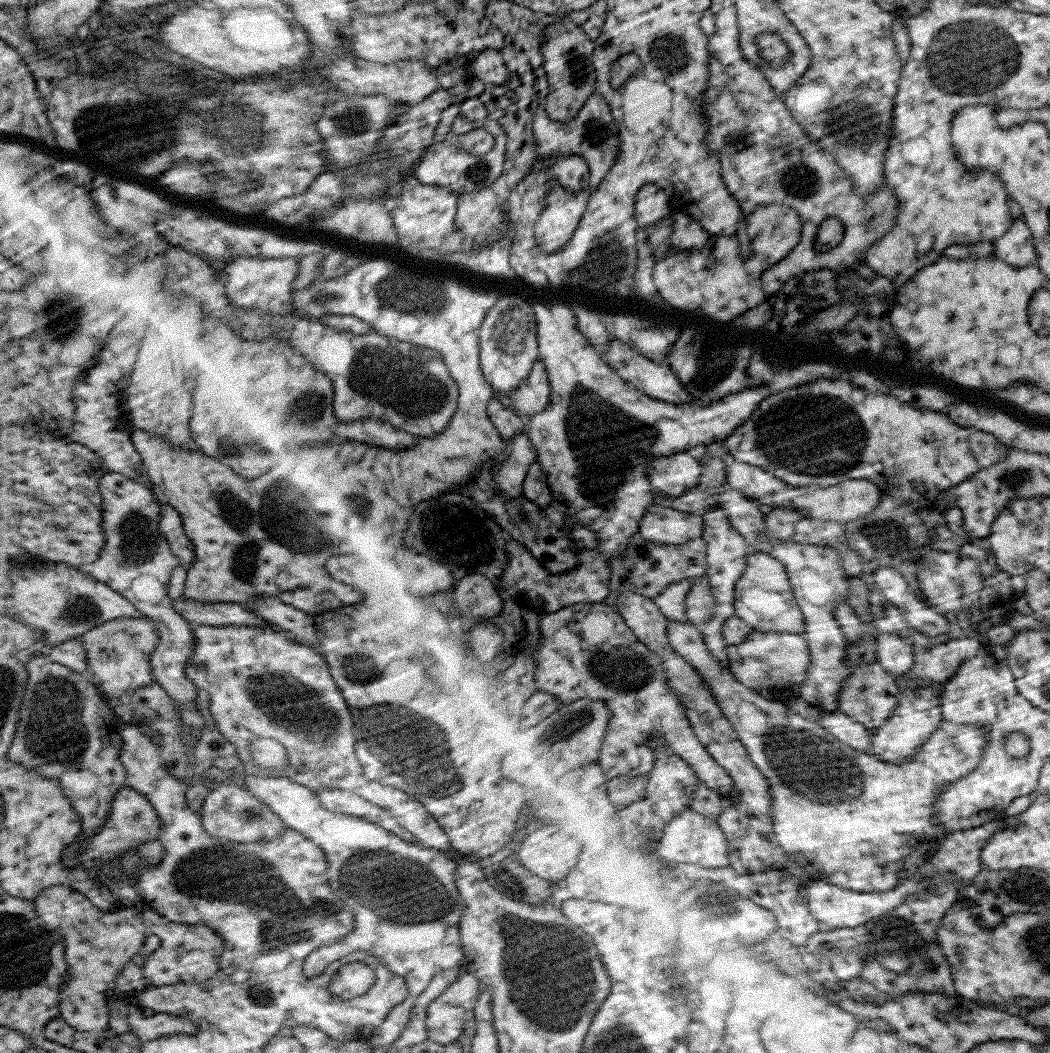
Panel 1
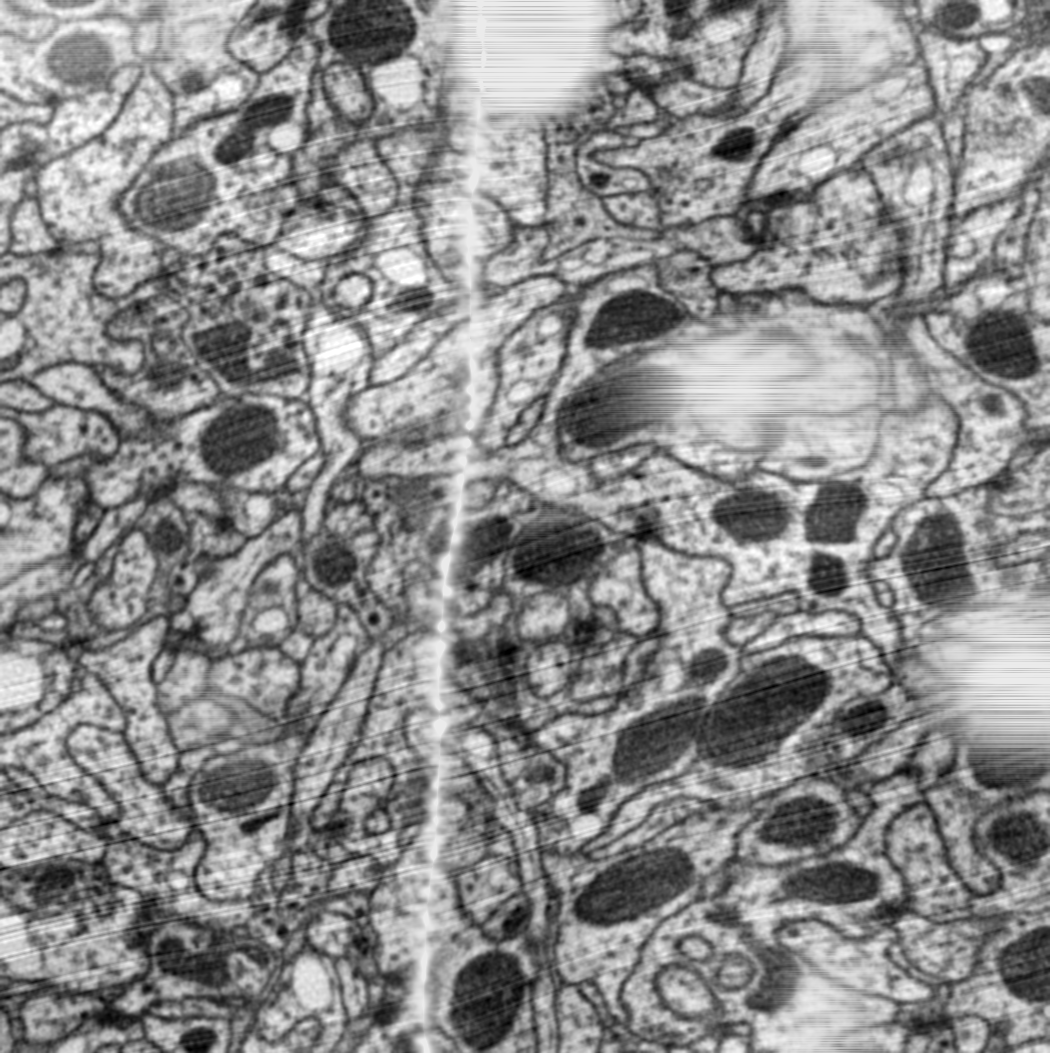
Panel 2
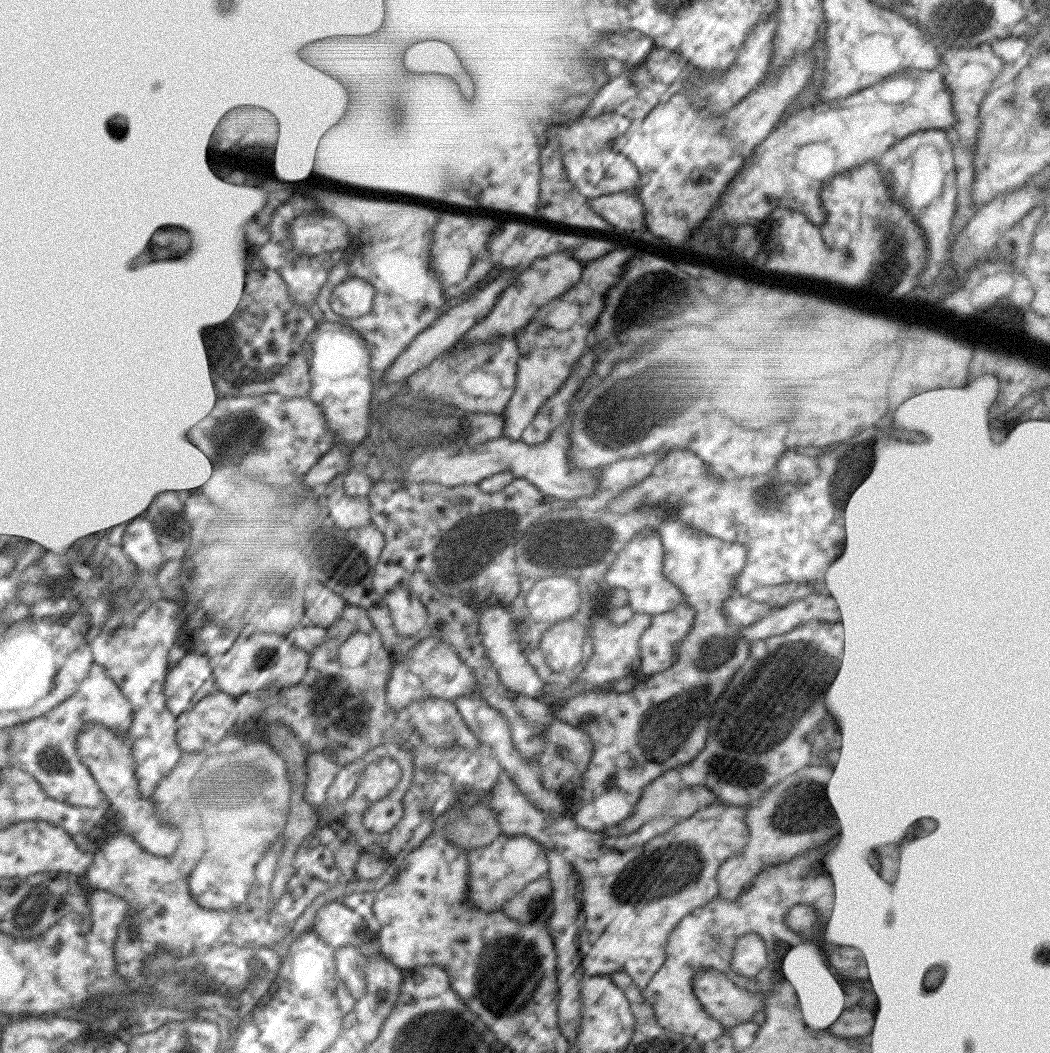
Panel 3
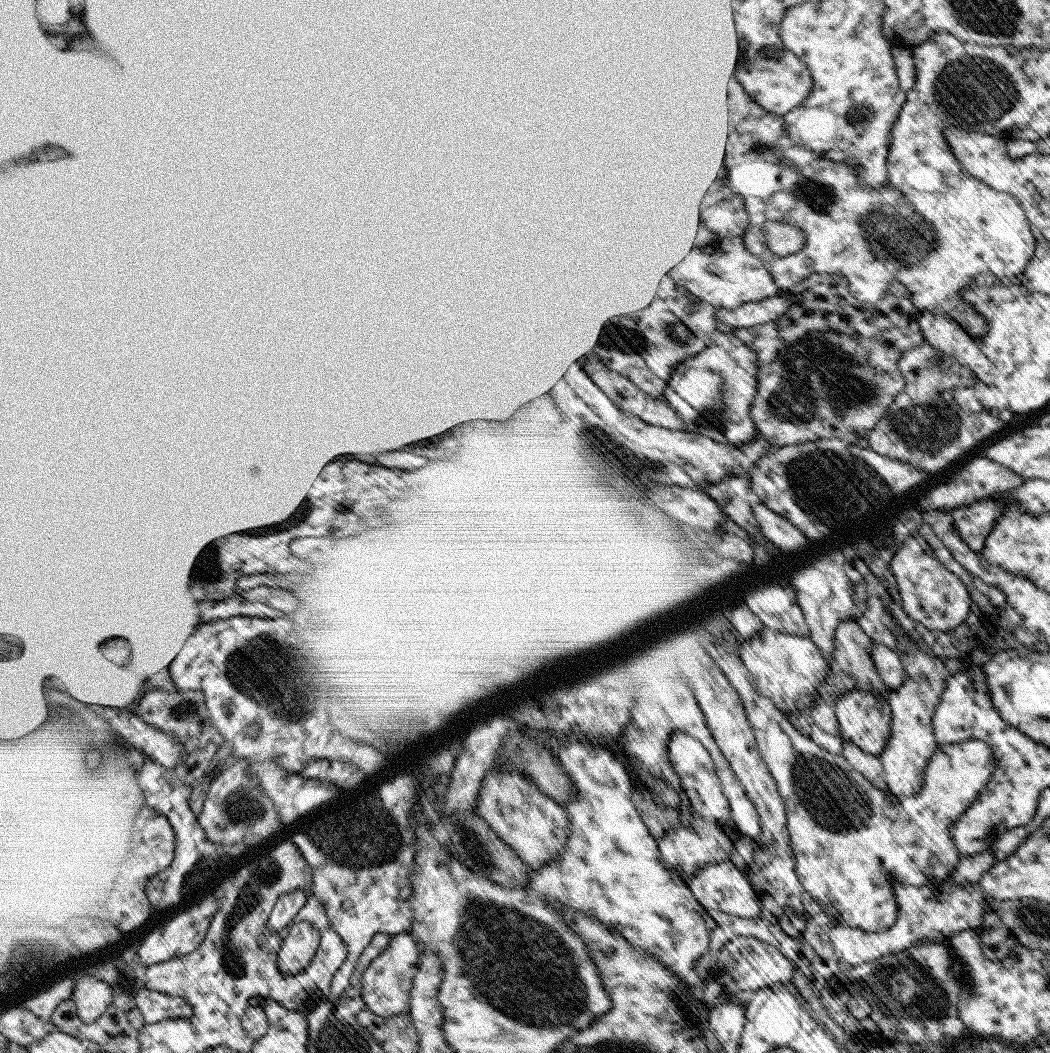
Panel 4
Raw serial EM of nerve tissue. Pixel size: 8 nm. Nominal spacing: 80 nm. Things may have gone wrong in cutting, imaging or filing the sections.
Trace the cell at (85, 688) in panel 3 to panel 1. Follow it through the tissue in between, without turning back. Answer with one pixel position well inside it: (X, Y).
(985, 693)

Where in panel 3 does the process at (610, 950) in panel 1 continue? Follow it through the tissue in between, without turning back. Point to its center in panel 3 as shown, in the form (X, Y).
(430, 1045)

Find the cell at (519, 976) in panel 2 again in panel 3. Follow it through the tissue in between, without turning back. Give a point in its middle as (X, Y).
(505, 973)

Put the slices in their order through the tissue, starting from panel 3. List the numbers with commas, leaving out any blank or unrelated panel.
3, 2, 4, 1

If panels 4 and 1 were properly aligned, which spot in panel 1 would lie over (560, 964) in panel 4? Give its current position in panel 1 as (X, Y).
(574, 958)

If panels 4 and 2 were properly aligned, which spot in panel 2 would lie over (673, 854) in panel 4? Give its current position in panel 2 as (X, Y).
(390, 854)

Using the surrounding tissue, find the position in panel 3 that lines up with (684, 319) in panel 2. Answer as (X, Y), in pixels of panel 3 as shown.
(701, 298)

